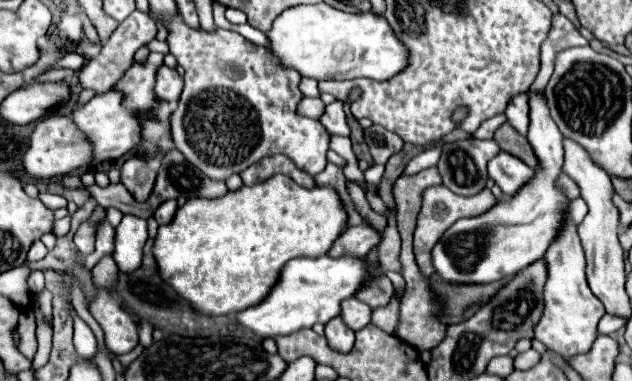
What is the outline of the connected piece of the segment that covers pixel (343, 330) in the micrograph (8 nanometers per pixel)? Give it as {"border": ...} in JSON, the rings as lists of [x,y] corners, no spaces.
{"border":[[[337,316],[325,324],[325,338],[337,352],[349,352],[355,342],[355,332]]]}

